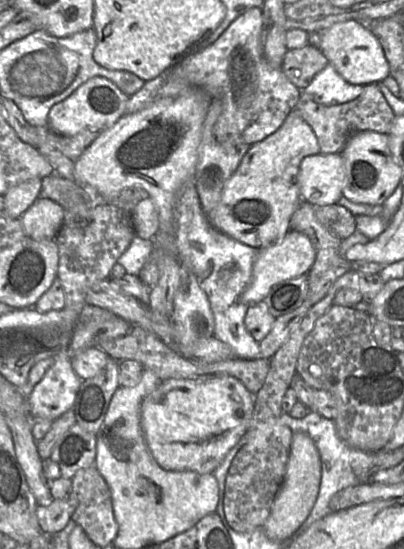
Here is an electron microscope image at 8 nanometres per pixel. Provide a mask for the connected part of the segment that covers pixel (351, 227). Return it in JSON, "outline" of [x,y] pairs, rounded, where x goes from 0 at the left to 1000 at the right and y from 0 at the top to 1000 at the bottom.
{"outline":[[[839,368],[817,373],[777,373],[785,399],[839,435],[854,435],[881,421],[879,393]]]}

